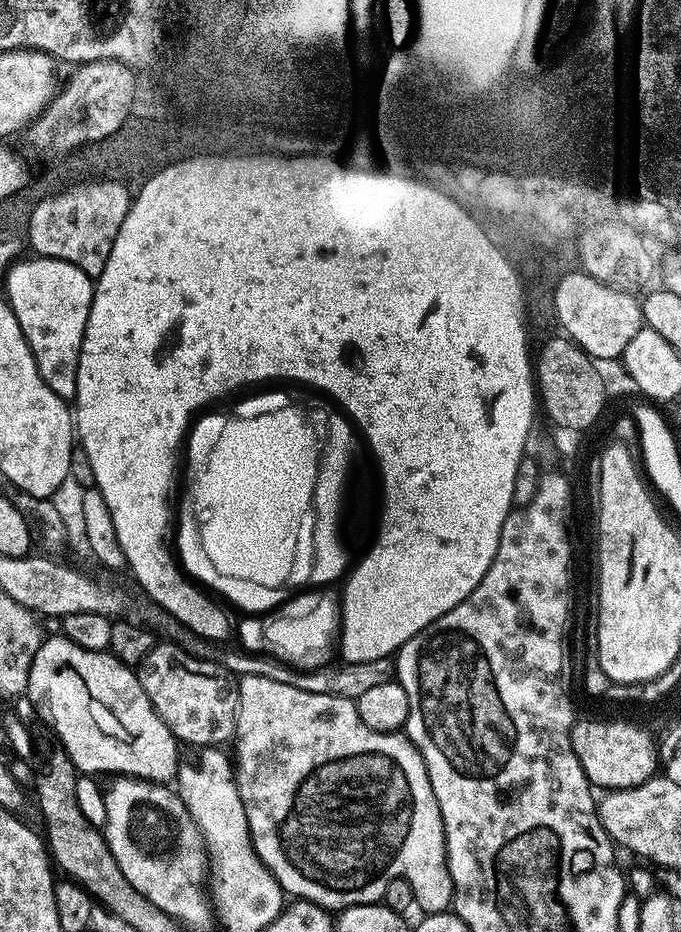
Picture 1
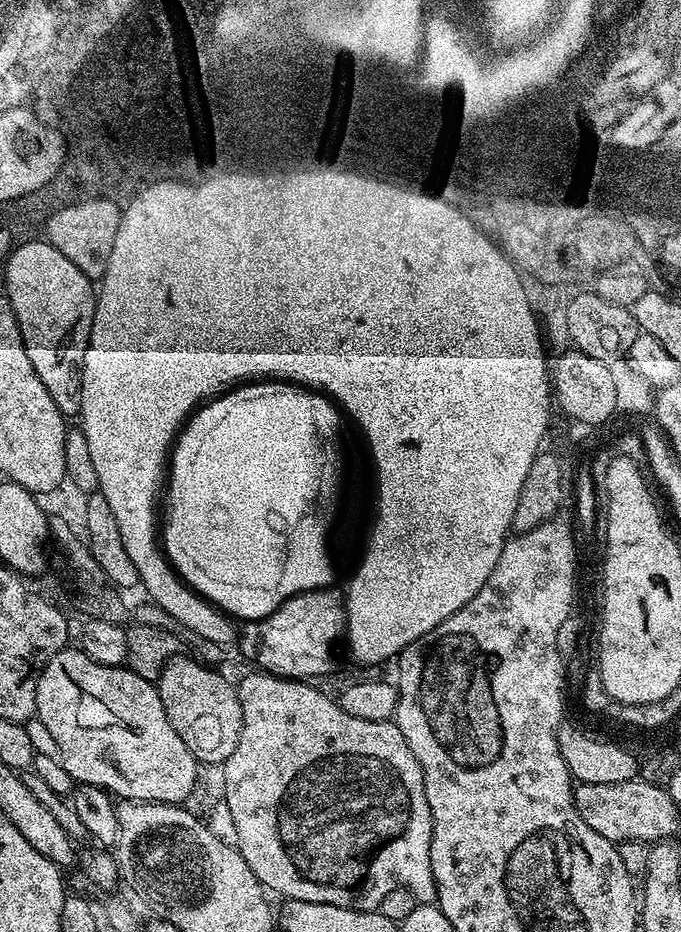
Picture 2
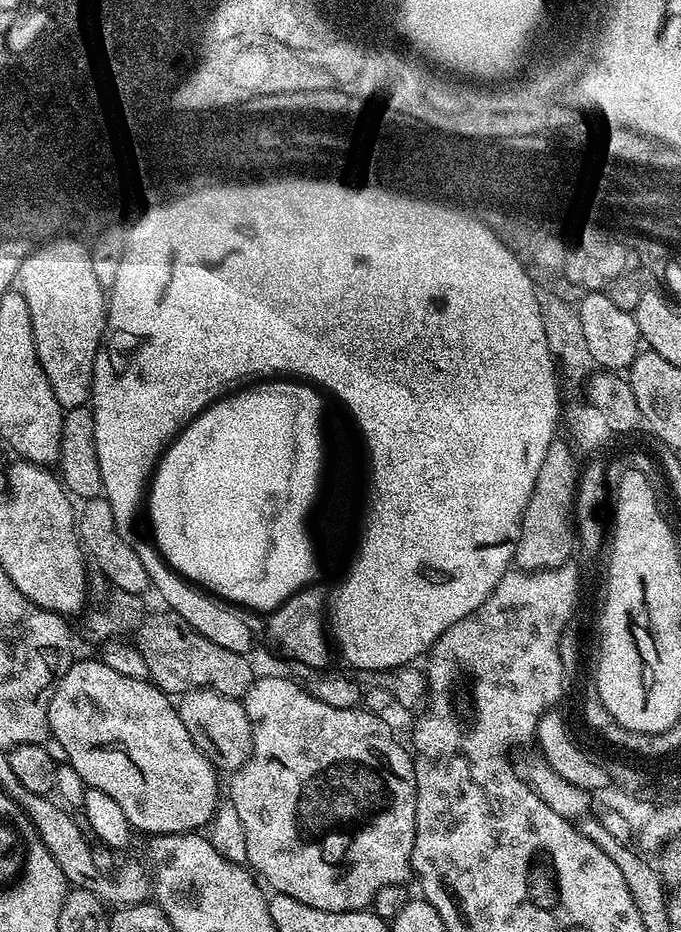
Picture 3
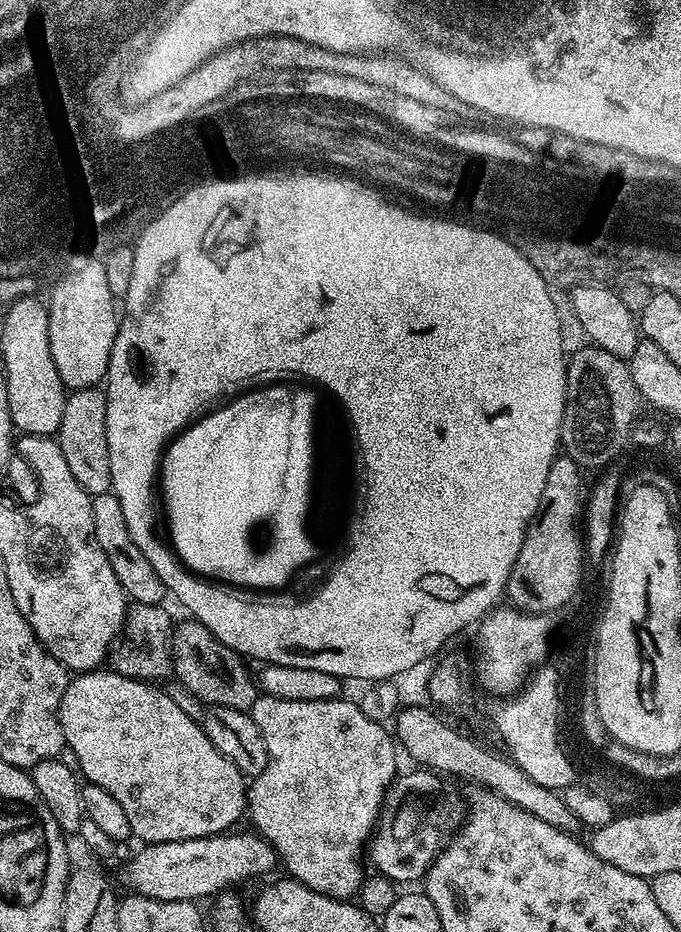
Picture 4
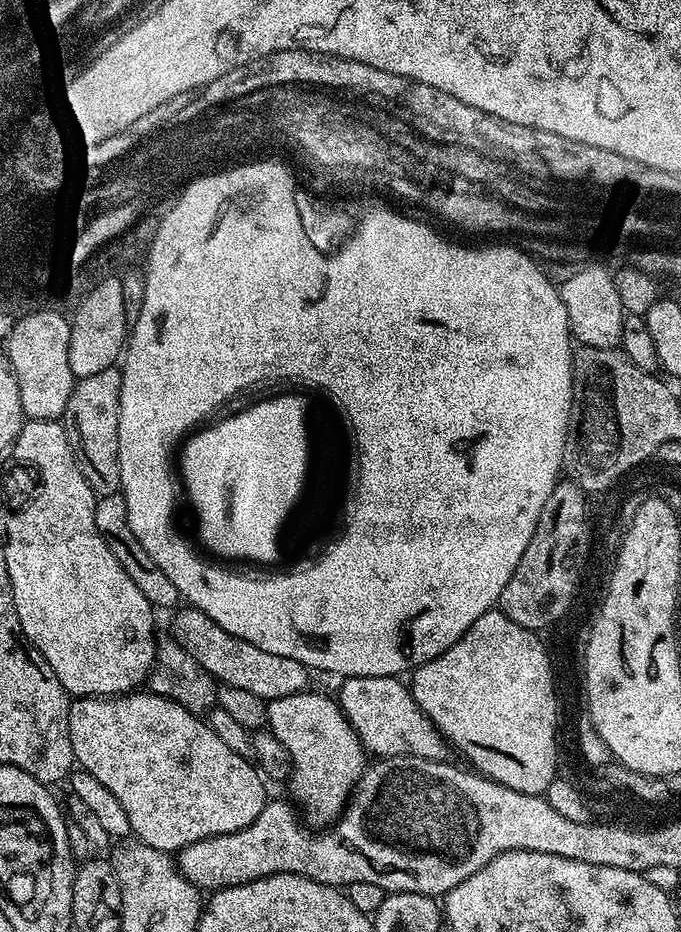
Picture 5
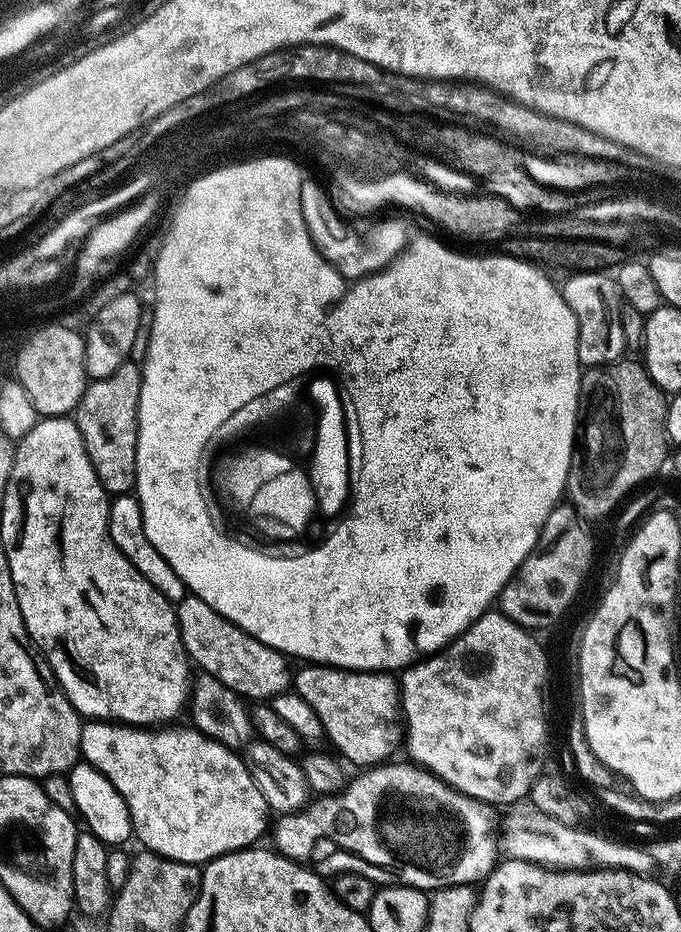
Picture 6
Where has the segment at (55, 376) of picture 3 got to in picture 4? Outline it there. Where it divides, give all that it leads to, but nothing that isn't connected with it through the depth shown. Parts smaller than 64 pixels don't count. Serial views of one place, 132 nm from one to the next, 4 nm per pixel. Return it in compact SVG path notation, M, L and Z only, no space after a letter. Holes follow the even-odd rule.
M103 263L82 267L64 274L69 276L61 275L51 285L52 297L46 300L50 322L50 354L54 354L58 378L62 378L68 390L94 388L105 383L110 366L110 350L114 350L114 338L120 329L118 300L110 294Z

